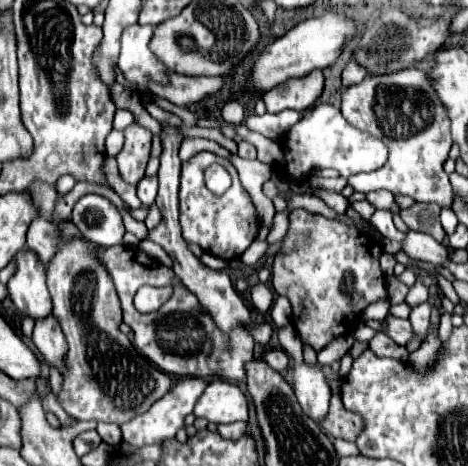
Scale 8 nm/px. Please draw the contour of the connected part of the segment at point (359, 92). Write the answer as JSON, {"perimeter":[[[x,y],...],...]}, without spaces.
{"perimeter":[[[400,69],[396,73],[386,75],[368,75],[364,81],[350,85],[342,93],[342,115],[358,129],[366,129],[386,141],[390,155],[382,169],[370,171],[370,173],[358,173],[348,179],[348,185],[354,187],[354,191],[376,191],[376,189],[388,189],[394,195],[408,195],[420,203],[438,203],[440,207],[450,207],[452,201],[452,187],[448,181],[448,175],[444,173],[442,165],[448,159],[450,151],[450,133],[446,129],[446,113],[442,109],[442,103],[434,93],[430,93],[430,85],[426,85],[424,71],[418,69]]]}

